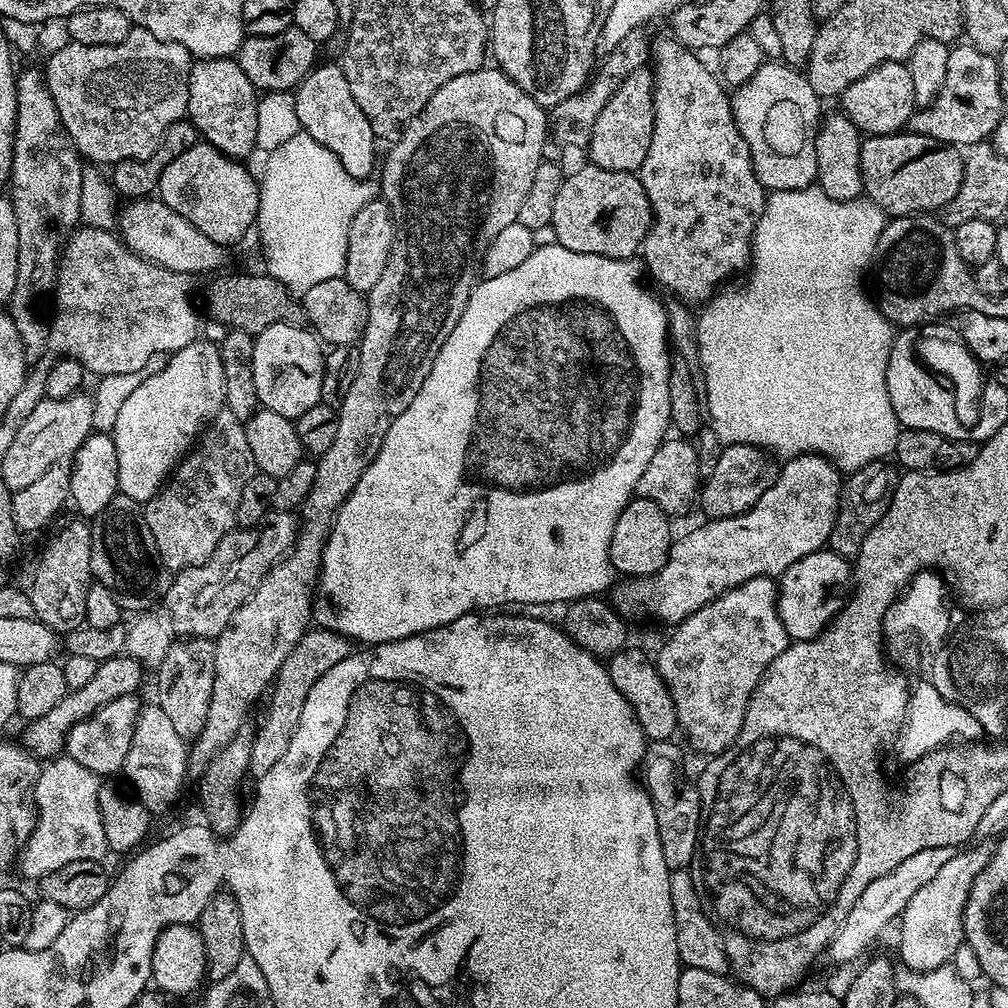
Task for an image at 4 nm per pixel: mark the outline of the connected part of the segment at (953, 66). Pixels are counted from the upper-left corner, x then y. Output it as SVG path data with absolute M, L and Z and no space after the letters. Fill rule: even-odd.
M967 42L960 43L949 47L946 80L942 82L942 90L932 104L912 113L910 128L920 136L929 136L939 144L973 146L991 137L998 122L1006 114L1006 98L998 82L995 59L989 53L979 52Z

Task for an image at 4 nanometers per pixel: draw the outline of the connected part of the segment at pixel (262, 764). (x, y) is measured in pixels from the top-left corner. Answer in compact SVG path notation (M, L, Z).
M318 626L305 632L298 644L294 646L294 650L287 655L271 685L266 716L261 718L258 728L254 730L249 773L255 779L259 780L265 776L273 768L274 763L286 754L294 730L301 721L302 708L314 683L318 682L322 674L326 674L326 671L332 669L338 662L344 661L351 653L352 642L347 636Z

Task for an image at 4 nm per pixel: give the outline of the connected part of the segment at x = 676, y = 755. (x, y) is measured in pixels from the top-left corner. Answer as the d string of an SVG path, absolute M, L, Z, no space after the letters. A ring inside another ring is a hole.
M675 739L653 740L645 747L642 787L654 806L654 818L658 822L658 838L662 842L662 858L666 858L666 866L670 870L684 870L696 859L702 813L700 797L694 791L693 781L687 780L684 752L676 743ZM674 764L676 764L676 776L674 776Z

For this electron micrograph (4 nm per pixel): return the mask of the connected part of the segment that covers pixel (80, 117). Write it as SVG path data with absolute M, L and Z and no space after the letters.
M133 27L126 38L114 46L85 46L71 42L49 55L46 61L46 83L54 98L63 131L69 141L73 140L75 151L85 161L111 166L123 160L143 160L153 152L157 140L170 125L185 119L194 58L178 42L154 38L150 30Z

